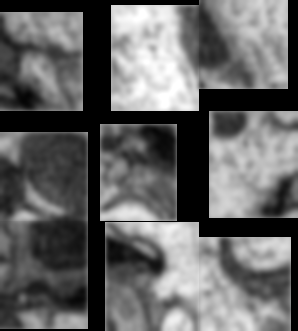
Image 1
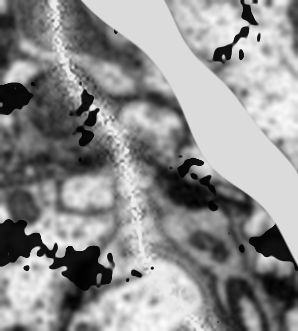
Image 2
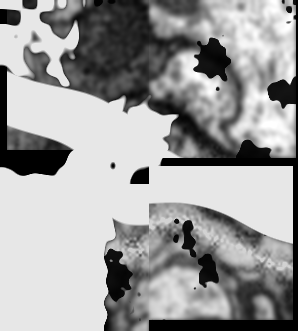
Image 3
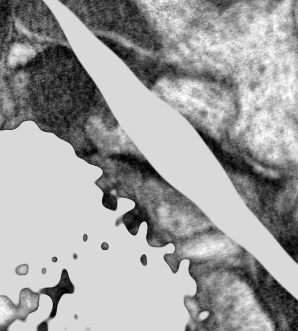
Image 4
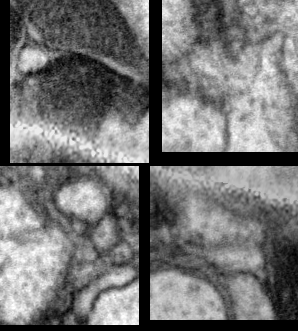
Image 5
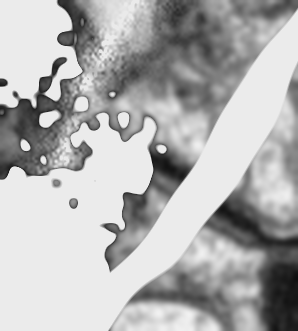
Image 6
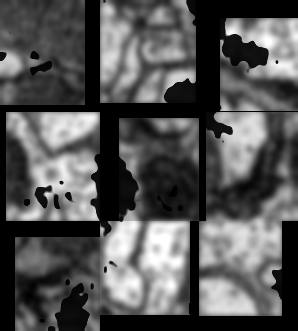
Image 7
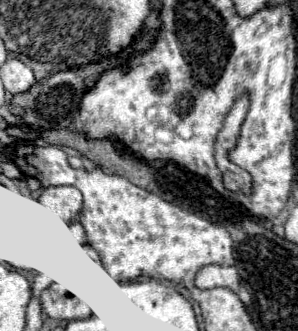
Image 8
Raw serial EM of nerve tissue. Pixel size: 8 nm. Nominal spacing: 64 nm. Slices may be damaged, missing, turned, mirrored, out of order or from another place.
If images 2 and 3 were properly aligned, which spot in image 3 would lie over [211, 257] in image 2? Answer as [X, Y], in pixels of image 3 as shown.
[240, 273]

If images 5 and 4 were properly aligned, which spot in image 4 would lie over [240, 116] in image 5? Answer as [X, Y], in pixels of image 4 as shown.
[251, 86]

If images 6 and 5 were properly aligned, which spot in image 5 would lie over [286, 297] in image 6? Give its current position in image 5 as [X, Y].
[288, 272]

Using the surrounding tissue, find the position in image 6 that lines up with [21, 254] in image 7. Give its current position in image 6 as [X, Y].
[1, 132]

